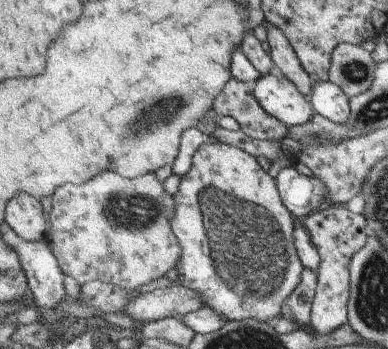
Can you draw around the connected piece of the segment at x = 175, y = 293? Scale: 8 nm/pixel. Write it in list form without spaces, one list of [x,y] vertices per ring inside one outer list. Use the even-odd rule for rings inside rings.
[[[174,283],[169,288],[142,293],[129,303],[124,312],[130,312],[137,320],[148,323],[160,318],[182,317],[206,307],[200,292]]]

